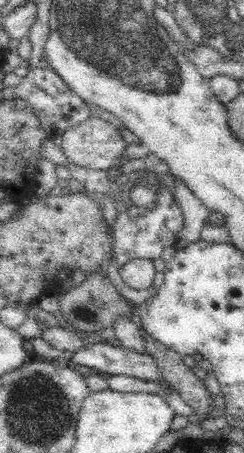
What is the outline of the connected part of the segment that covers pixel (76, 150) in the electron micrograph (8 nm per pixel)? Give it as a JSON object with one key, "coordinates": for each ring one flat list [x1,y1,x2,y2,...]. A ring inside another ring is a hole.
{"coordinates":[[95,115,64,131,59,142,71,163,97,171,110,170,125,151,120,130]]}

